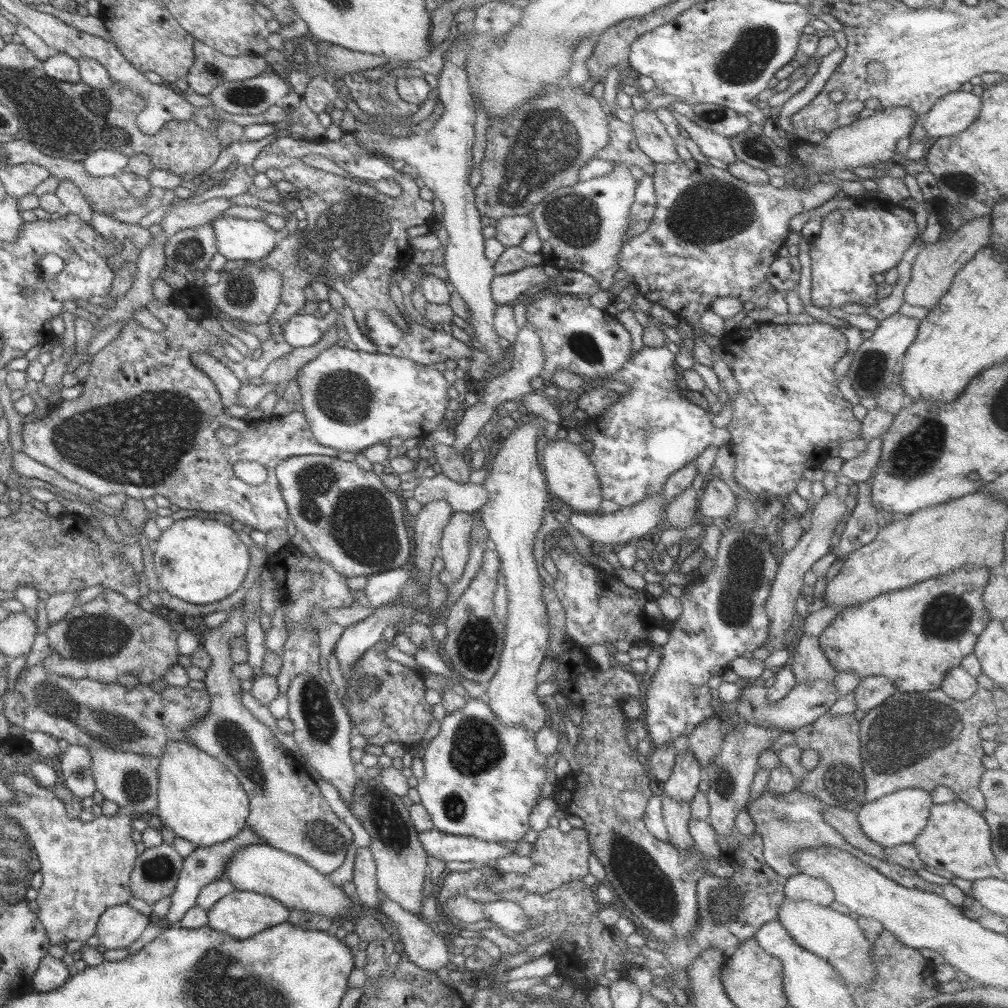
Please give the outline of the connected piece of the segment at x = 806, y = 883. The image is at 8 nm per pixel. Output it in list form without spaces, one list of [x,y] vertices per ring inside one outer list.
[[[799,873],[786,878],[784,898],[787,900],[806,900],[813,904],[828,907],[833,902],[833,897],[829,885],[822,880]]]

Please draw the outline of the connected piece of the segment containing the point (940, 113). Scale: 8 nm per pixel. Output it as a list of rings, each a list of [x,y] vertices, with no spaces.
[[[955,91],[935,100],[919,120],[930,140],[953,136],[965,131],[978,115],[979,96],[970,92]]]

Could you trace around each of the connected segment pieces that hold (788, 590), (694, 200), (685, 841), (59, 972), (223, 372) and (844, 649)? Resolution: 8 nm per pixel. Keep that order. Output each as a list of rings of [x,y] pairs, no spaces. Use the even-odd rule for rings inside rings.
[[[834,489],[832,492],[826,492],[822,497],[816,498],[815,504],[811,503],[811,509],[804,519],[805,527],[802,535],[791,550],[784,551],[778,556],[778,567],[764,604],[766,616],[769,618],[767,640],[764,647],[769,653],[785,648],[783,640],[785,632],[791,628],[791,621],[796,612],[793,606],[795,598],[801,592],[801,586],[804,585],[803,575],[821,556],[831,552],[830,538],[834,534],[835,522],[844,516],[845,512],[845,505],[839,500],[839,497],[836,497]]]
[[[679,160],[675,163],[669,164],[653,164],[654,170],[652,178],[652,186],[655,198],[655,211],[653,217],[649,222],[649,227],[645,232],[641,232],[637,236],[631,236],[629,240],[623,241],[616,259],[619,271],[625,274],[625,279],[628,285],[633,285],[637,289],[637,293],[641,295],[645,300],[649,300],[652,304],[659,304],[671,312],[671,314],[678,320],[686,322],[698,322],[698,318],[708,311],[711,303],[717,298],[723,298],[724,296],[731,296],[740,300],[741,302],[753,302],[755,308],[765,308],[767,297],[773,289],[767,283],[766,274],[768,272],[771,261],[777,257],[777,248],[784,243],[787,234],[790,232],[789,220],[799,213],[805,213],[811,209],[820,207],[823,203],[830,200],[837,191],[839,191],[840,181],[838,177],[832,178],[828,184],[822,184],[820,182],[816,184],[807,184],[805,187],[794,188],[792,183],[788,183],[780,188],[773,188],[769,183],[765,185],[749,185],[737,178],[728,174],[726,170],[720,170],[702,163],[687,163],[683,160]]]
[[[658,791],[661,796],[661,812],[668,842],[681,852],[693,847],[693,839],[688,831],[690,808],[687,802],[675,802],[664,792]]]
[[[45,955],[30,976],[30,988],[39,992],[49,992],[59,988],[70,975],[60,959]]]
[[[206,352],[191,354],[190,359],[194,367],[203,372],[213,383],[213,386],[215,386],[225,404],[236,404],[236,398],[238,398],[236,394],[240,389],[241,383],[227,366]]]
[[[964,566],[947,572],[945,576],[927,579],[901,590],[886,592],[863,604],[843,608],[817,637],[819,649],[837,673],[855,673],[860,680],[884,677],[899,693],[938,690],[945,674],[974,651],[976,637],[990,622],[982,603],[982,592],[988,578],[995,572],[989,568]]]

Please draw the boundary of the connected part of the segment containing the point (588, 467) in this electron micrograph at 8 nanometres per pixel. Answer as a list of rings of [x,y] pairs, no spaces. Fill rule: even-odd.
[[[551,439],[543,448],[541,466],[551,496],[559,498],[572,512],[594,514],[602,499],[600,482],[587,455],[577,445],[565,439]]]

